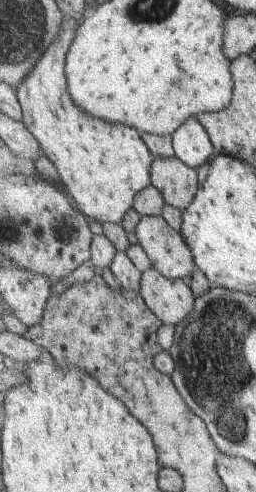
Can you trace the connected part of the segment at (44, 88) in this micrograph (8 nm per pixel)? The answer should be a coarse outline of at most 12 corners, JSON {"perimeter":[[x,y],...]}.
{"perimeter":[[62,29],[16,88],[23,123],[97,228],[152,184],[135,127],[79,106]]}

